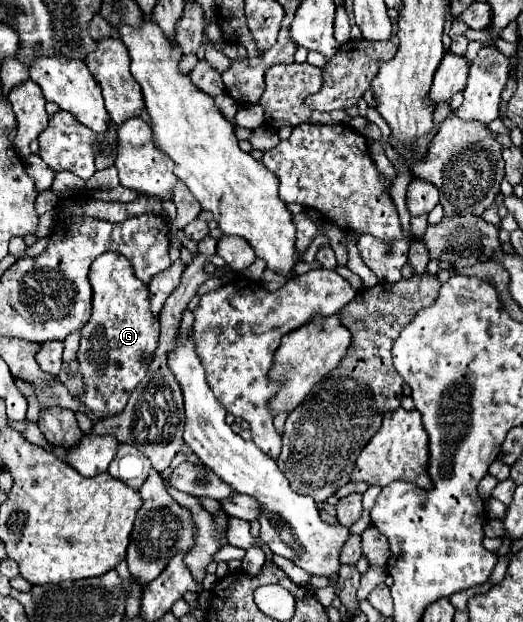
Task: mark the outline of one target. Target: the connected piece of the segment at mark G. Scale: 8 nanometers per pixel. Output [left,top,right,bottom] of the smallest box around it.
[76,253,158,419]

